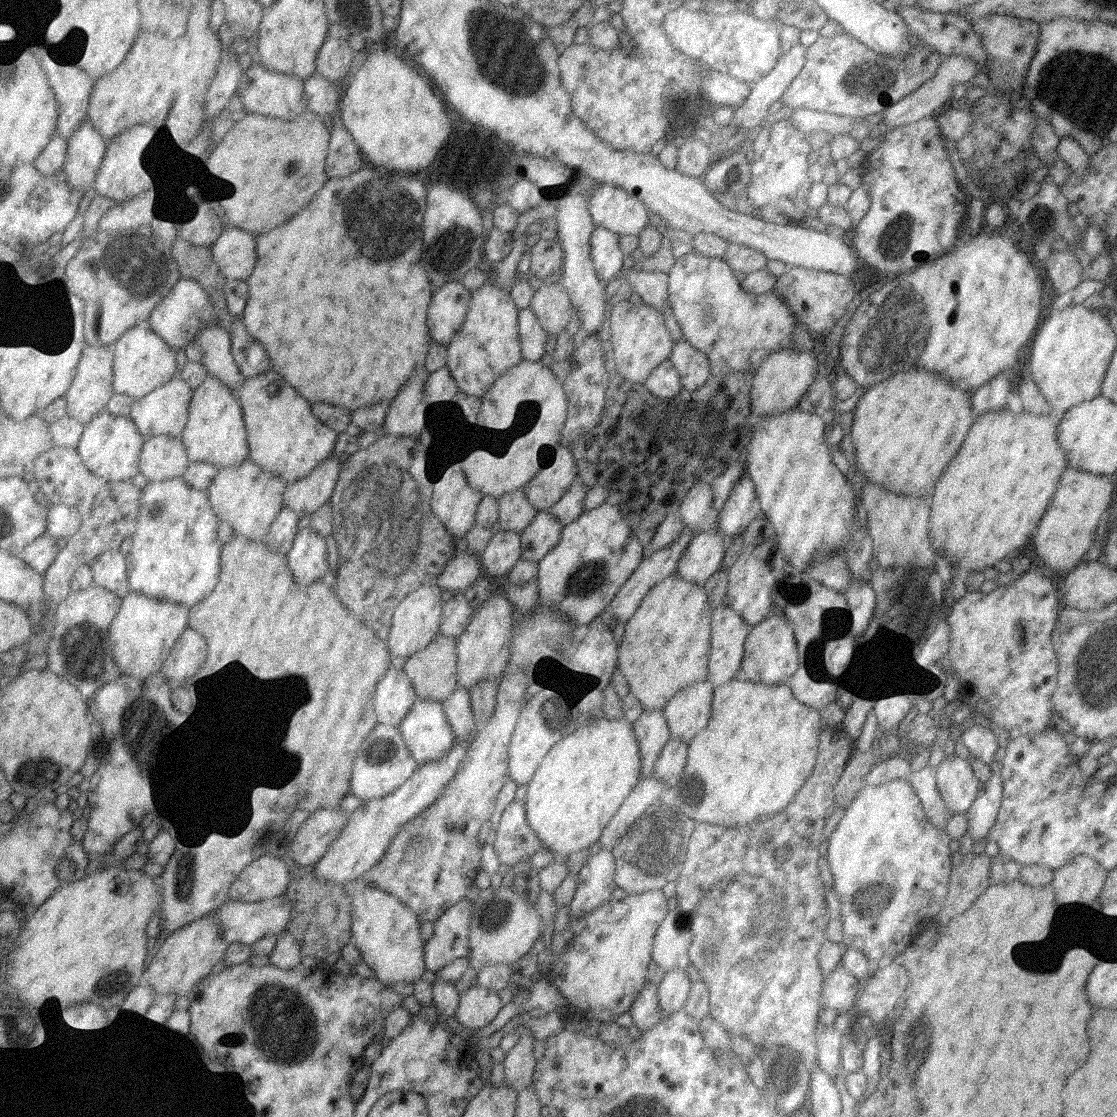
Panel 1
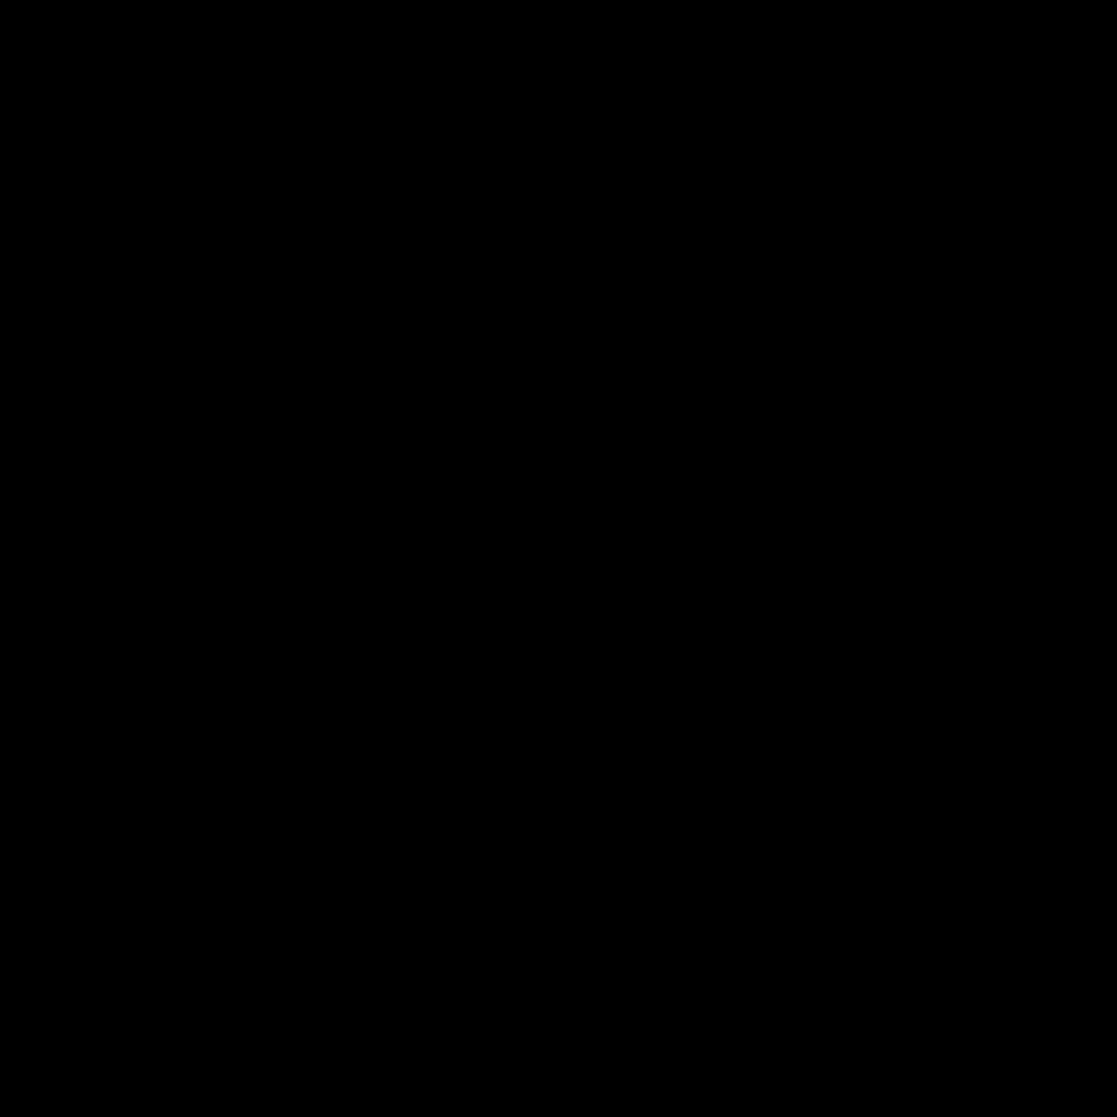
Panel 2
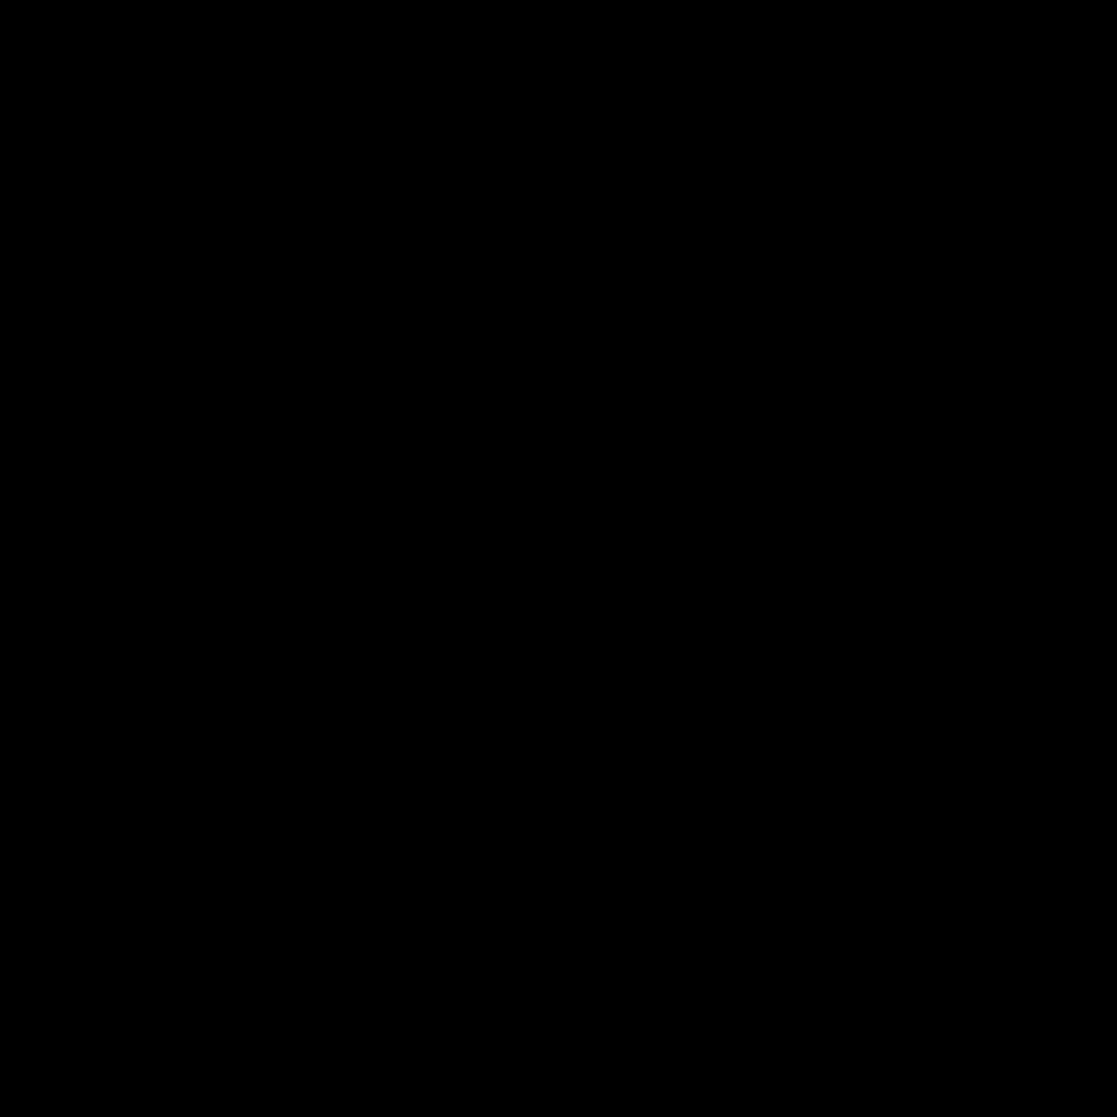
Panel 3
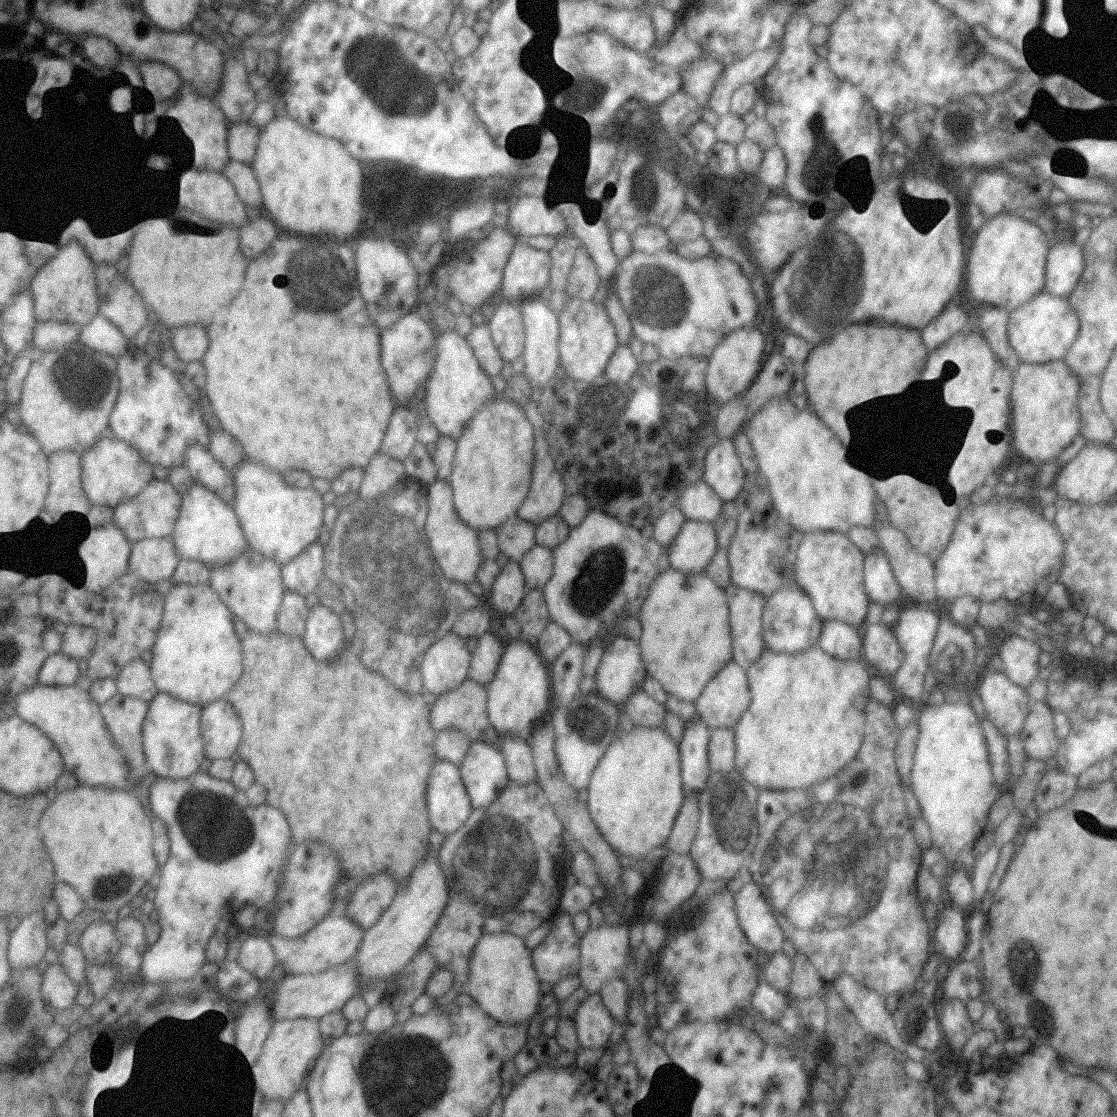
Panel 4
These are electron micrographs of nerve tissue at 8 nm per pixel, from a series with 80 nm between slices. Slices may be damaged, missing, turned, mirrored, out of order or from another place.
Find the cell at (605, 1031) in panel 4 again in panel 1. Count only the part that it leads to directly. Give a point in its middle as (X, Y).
(476, 1007)

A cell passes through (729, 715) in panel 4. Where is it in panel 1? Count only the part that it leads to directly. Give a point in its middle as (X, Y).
(688, 713)

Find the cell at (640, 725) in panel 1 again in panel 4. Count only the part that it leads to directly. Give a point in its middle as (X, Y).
(695, 771)

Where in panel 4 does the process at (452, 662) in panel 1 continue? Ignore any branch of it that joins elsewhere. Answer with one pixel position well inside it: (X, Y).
(464, 709)

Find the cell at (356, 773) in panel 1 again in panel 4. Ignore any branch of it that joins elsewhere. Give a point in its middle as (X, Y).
(447, 805)

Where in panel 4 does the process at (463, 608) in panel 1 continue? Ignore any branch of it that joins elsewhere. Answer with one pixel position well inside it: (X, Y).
(484, 664)

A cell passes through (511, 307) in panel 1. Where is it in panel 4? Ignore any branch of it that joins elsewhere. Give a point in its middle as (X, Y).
(457, 388)

